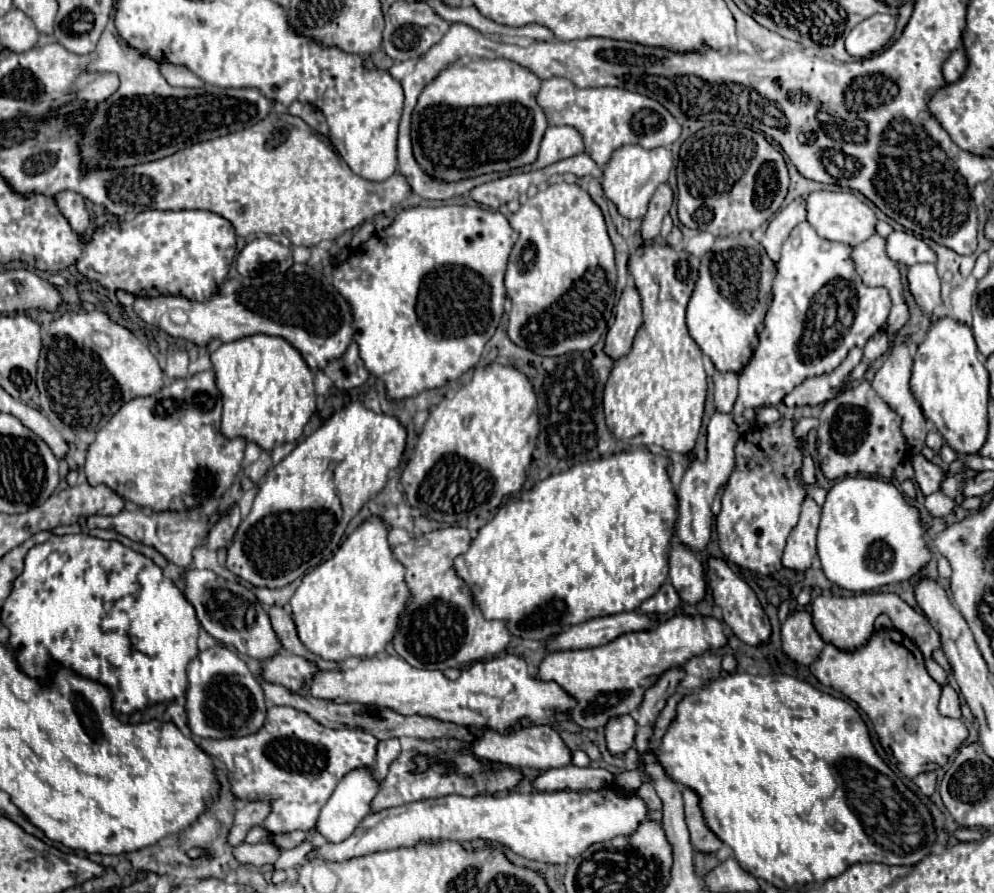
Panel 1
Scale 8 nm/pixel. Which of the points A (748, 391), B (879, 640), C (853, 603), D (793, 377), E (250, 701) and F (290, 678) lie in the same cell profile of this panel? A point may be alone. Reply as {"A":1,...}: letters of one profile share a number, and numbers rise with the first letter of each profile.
{"A":1,"B":2,"C":3,"D":1,"E":4,"F":5}

